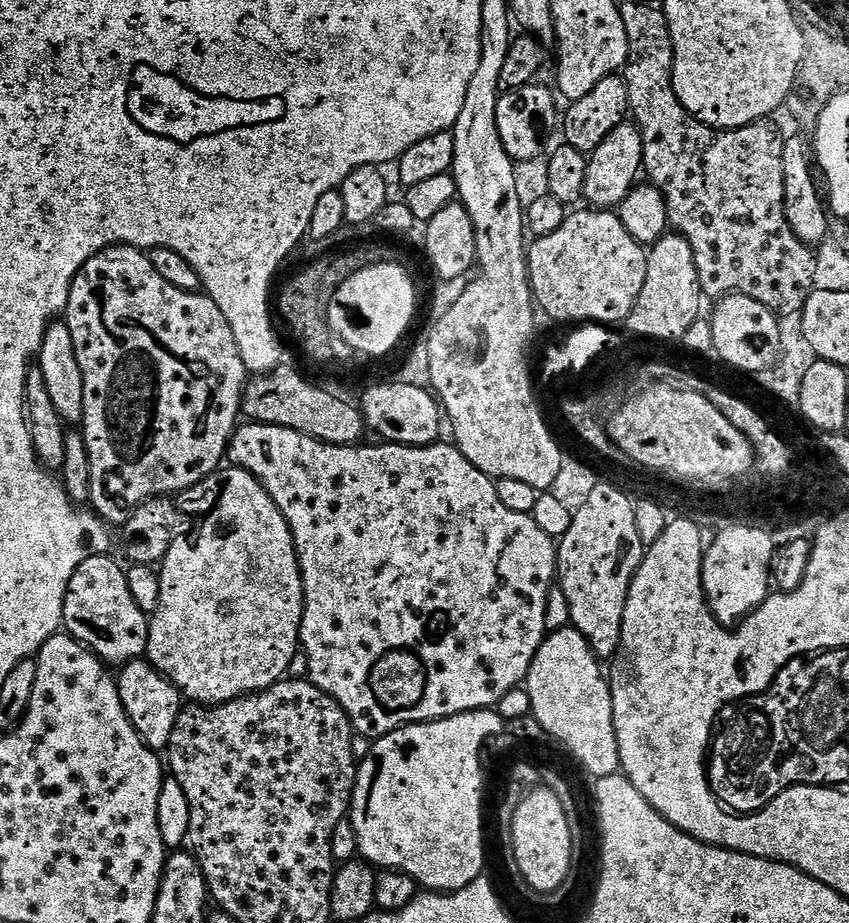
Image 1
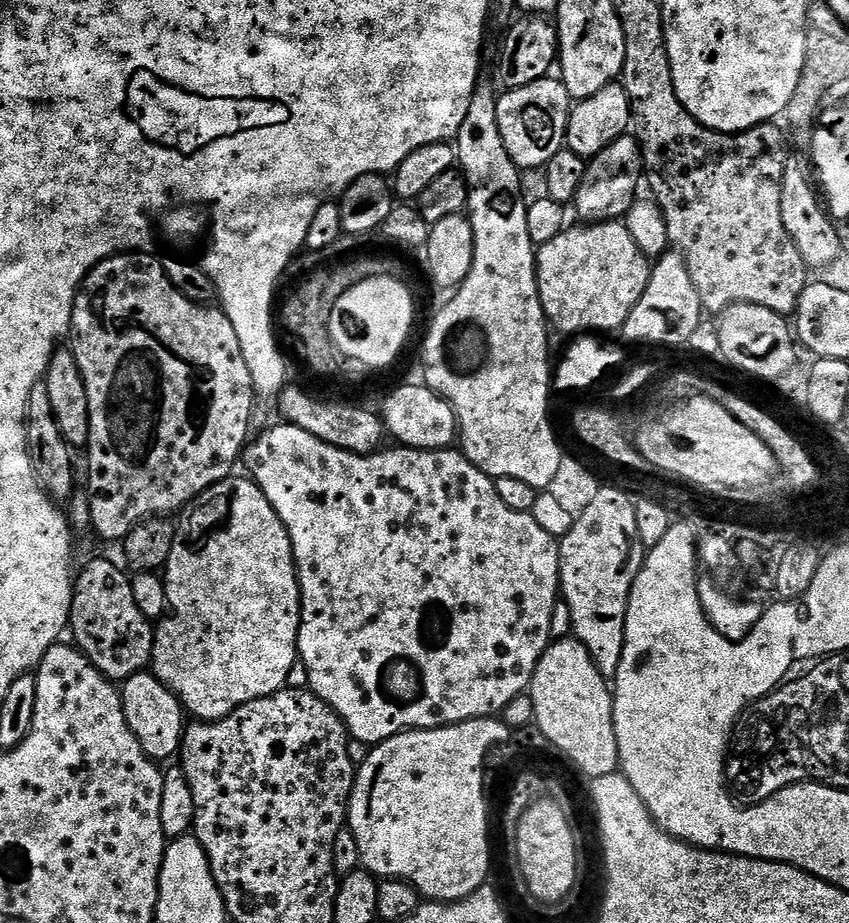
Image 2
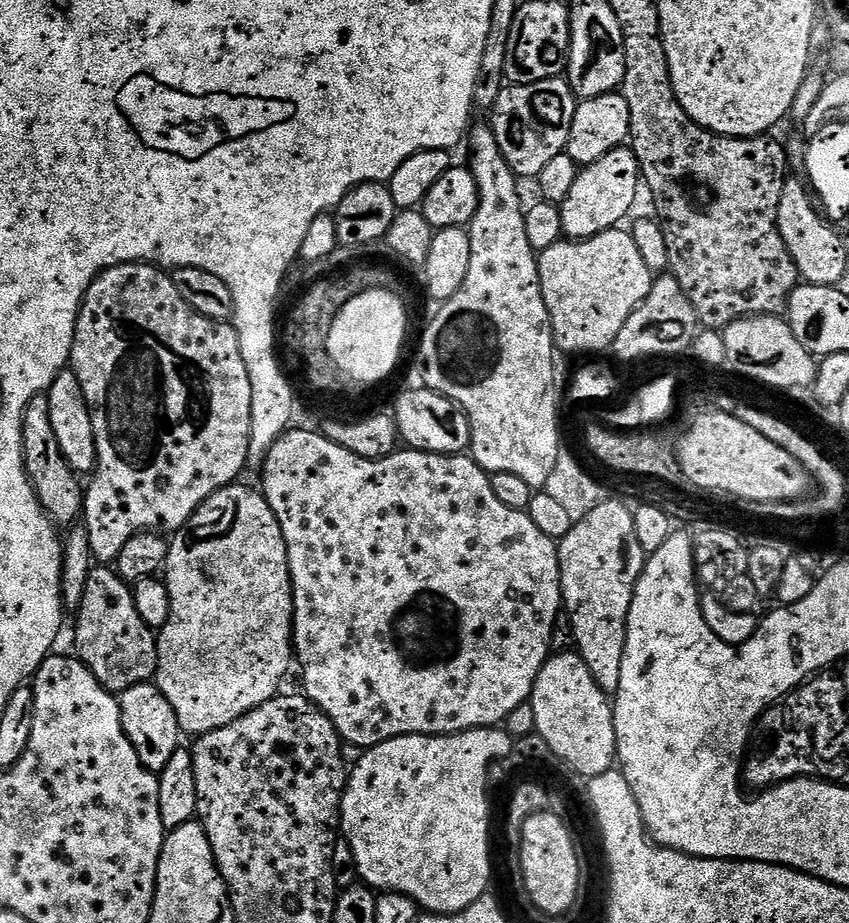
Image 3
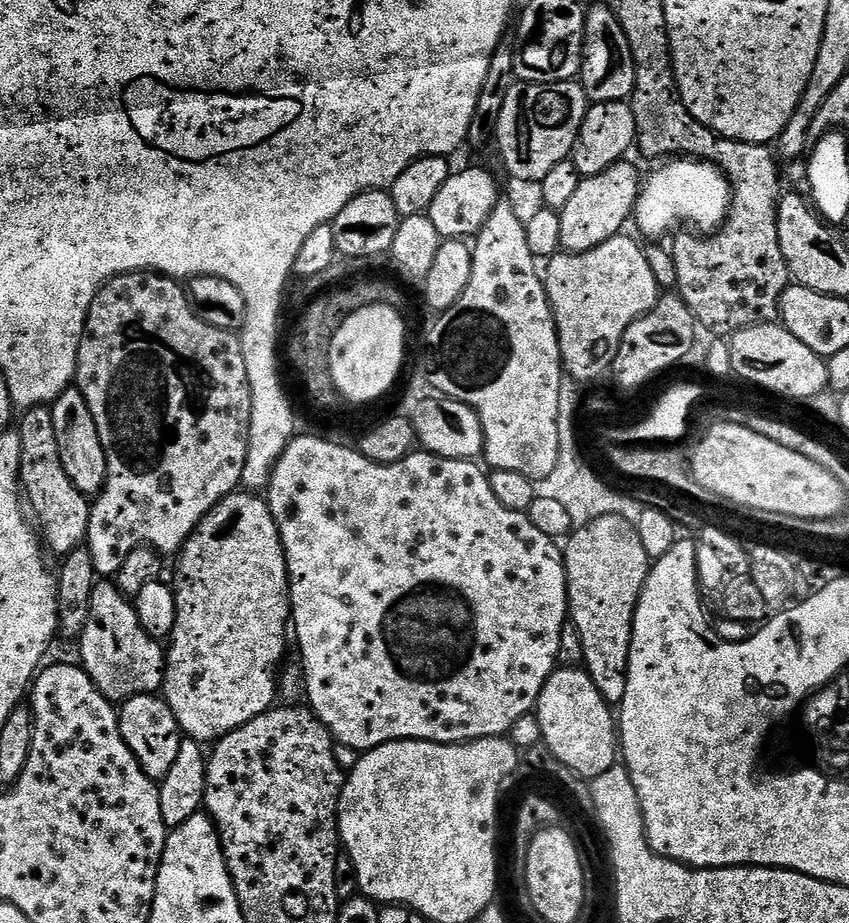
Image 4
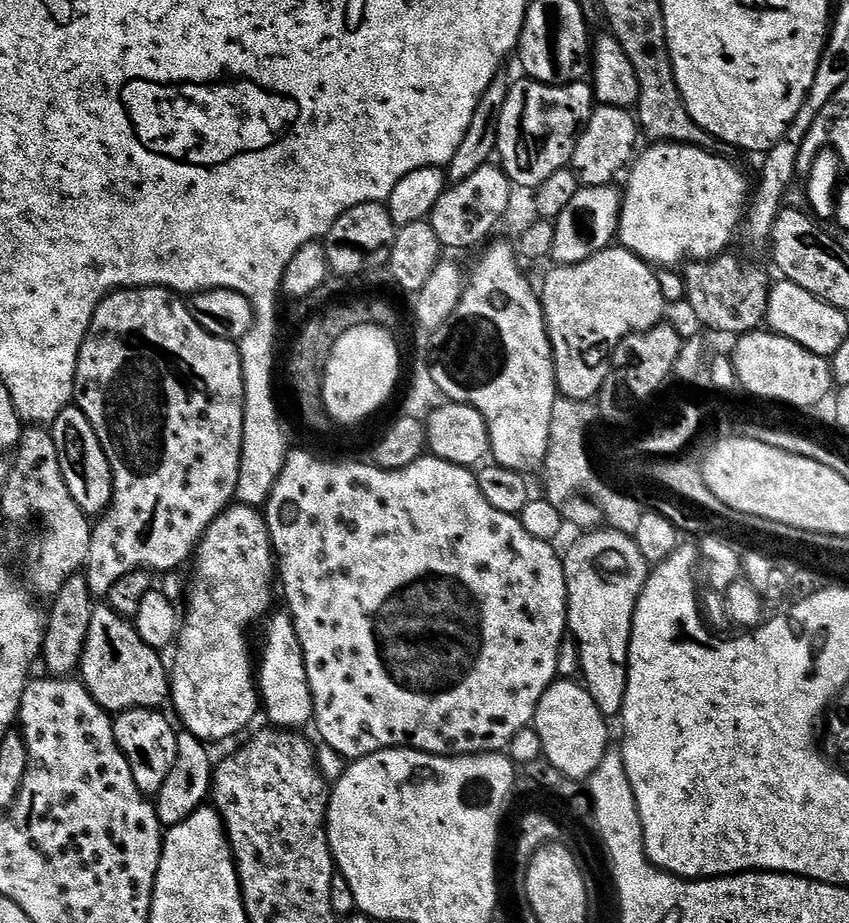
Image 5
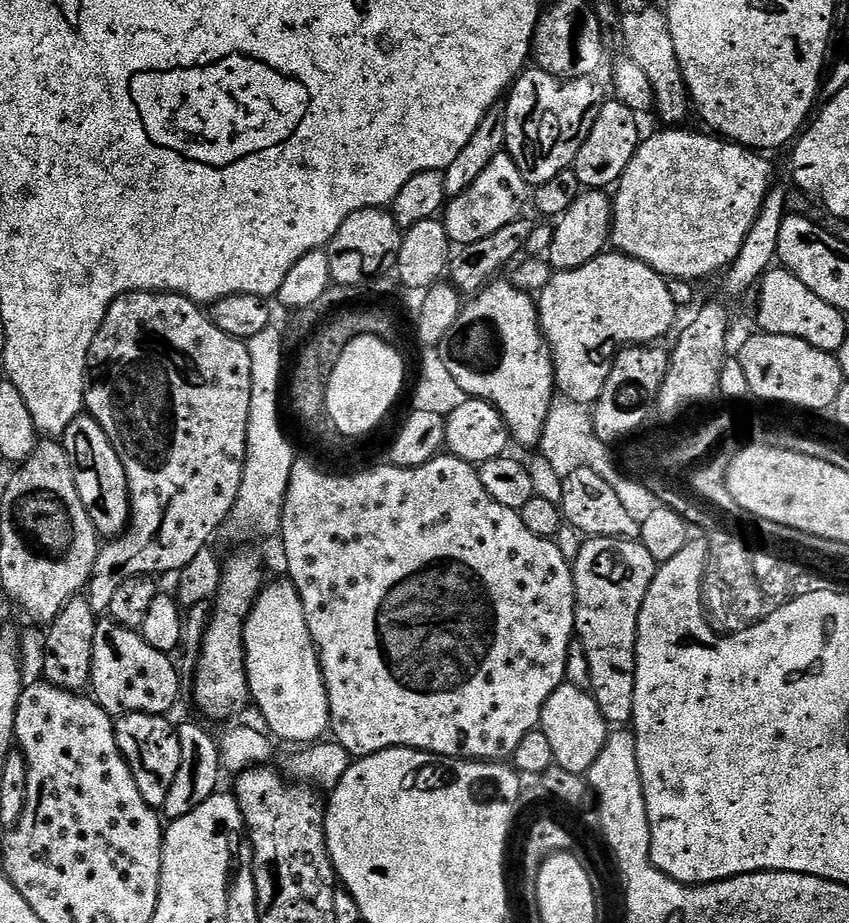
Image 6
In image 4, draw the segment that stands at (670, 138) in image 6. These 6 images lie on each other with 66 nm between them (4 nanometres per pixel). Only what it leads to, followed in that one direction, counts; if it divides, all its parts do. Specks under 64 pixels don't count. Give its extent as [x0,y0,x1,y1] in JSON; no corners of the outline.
[634,158,732,236]

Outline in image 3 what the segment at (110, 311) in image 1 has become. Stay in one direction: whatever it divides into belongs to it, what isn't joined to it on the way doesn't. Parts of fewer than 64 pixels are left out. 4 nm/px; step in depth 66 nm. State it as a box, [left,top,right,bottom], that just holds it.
[71,264,252,566]

